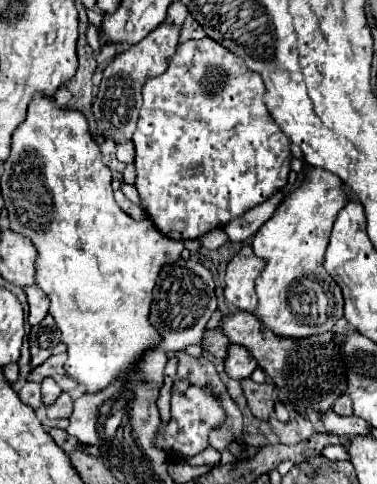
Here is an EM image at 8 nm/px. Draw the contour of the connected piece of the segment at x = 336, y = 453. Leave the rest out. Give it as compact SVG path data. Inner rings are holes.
M326 446L326 450L322 450L322 454L330 460L348 460L348 452L344 446Z

